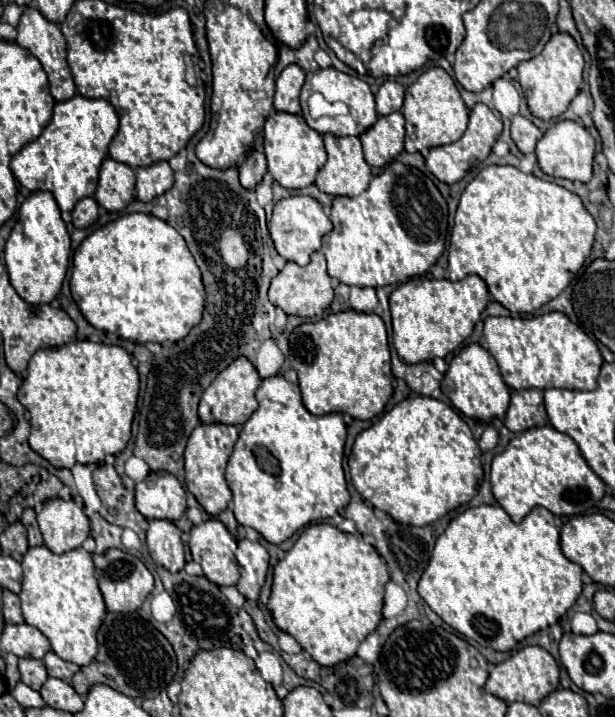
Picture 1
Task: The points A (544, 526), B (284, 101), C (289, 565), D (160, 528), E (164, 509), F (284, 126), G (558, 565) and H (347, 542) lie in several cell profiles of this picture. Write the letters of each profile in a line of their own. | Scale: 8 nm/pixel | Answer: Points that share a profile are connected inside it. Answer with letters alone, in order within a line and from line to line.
A G
B
C H
D
E
F

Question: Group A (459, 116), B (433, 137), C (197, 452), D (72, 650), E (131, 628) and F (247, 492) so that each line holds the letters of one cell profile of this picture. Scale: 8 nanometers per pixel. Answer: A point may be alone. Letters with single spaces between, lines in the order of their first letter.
A B
C
D
E
F

